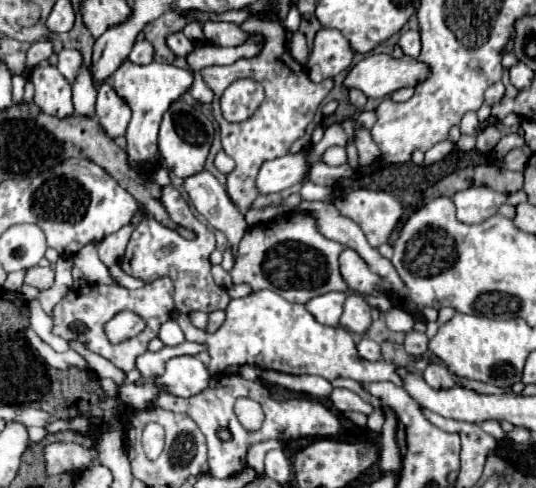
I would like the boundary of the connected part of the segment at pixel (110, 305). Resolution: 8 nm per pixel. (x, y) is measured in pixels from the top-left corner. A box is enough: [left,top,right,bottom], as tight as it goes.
[53,278,175,370]

